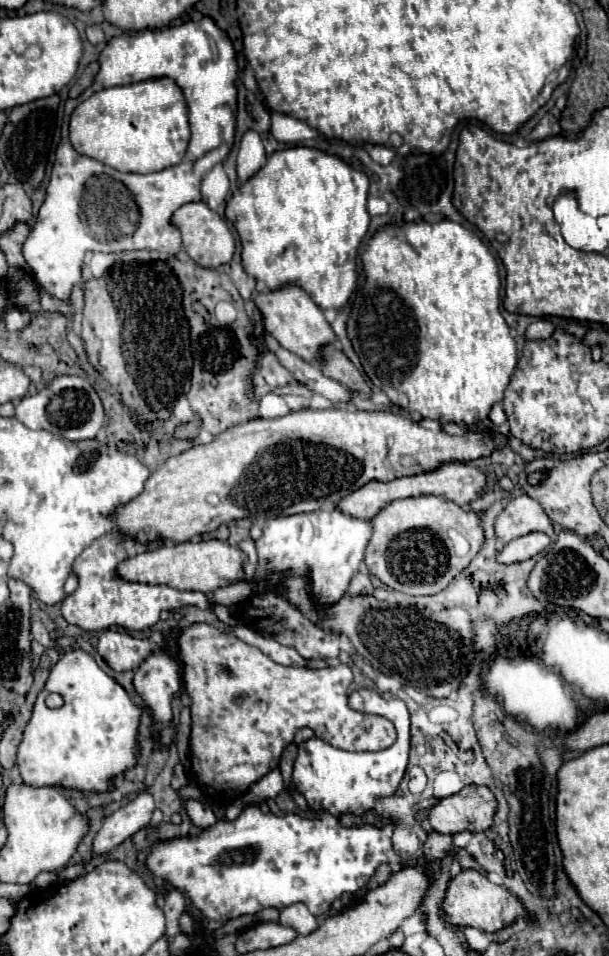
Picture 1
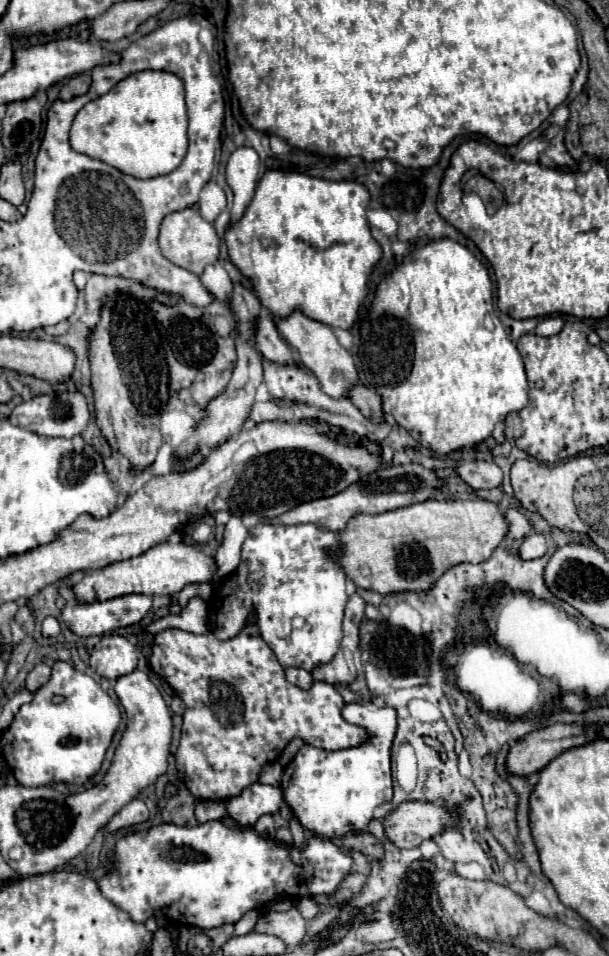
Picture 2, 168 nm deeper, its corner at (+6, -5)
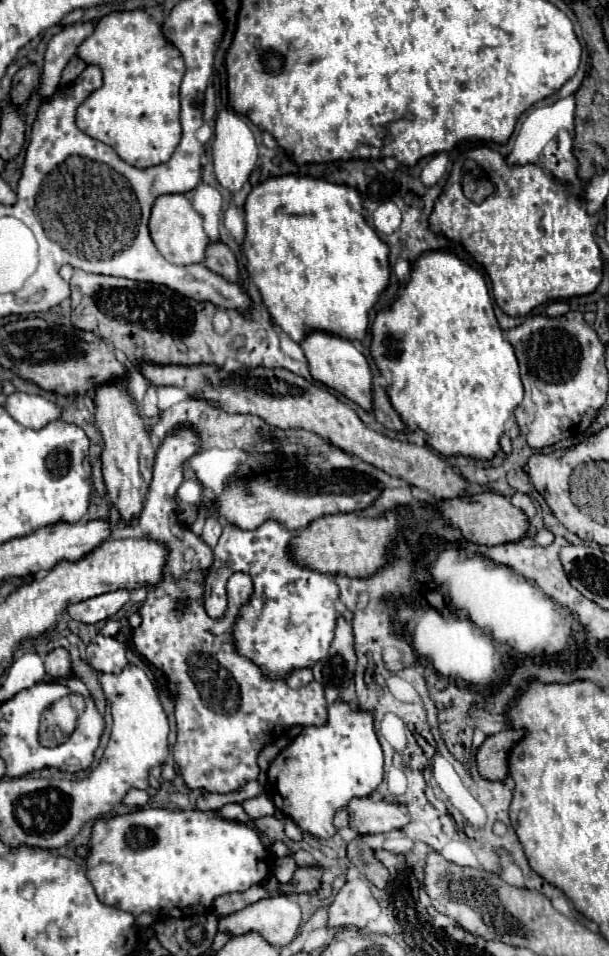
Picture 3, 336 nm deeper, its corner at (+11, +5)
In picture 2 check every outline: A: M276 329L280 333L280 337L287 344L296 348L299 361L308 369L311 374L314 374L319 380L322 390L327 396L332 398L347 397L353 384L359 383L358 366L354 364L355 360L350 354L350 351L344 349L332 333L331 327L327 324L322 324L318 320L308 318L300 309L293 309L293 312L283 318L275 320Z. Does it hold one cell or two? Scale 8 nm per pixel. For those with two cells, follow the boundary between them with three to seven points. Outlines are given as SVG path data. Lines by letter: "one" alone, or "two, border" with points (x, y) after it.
A: one

